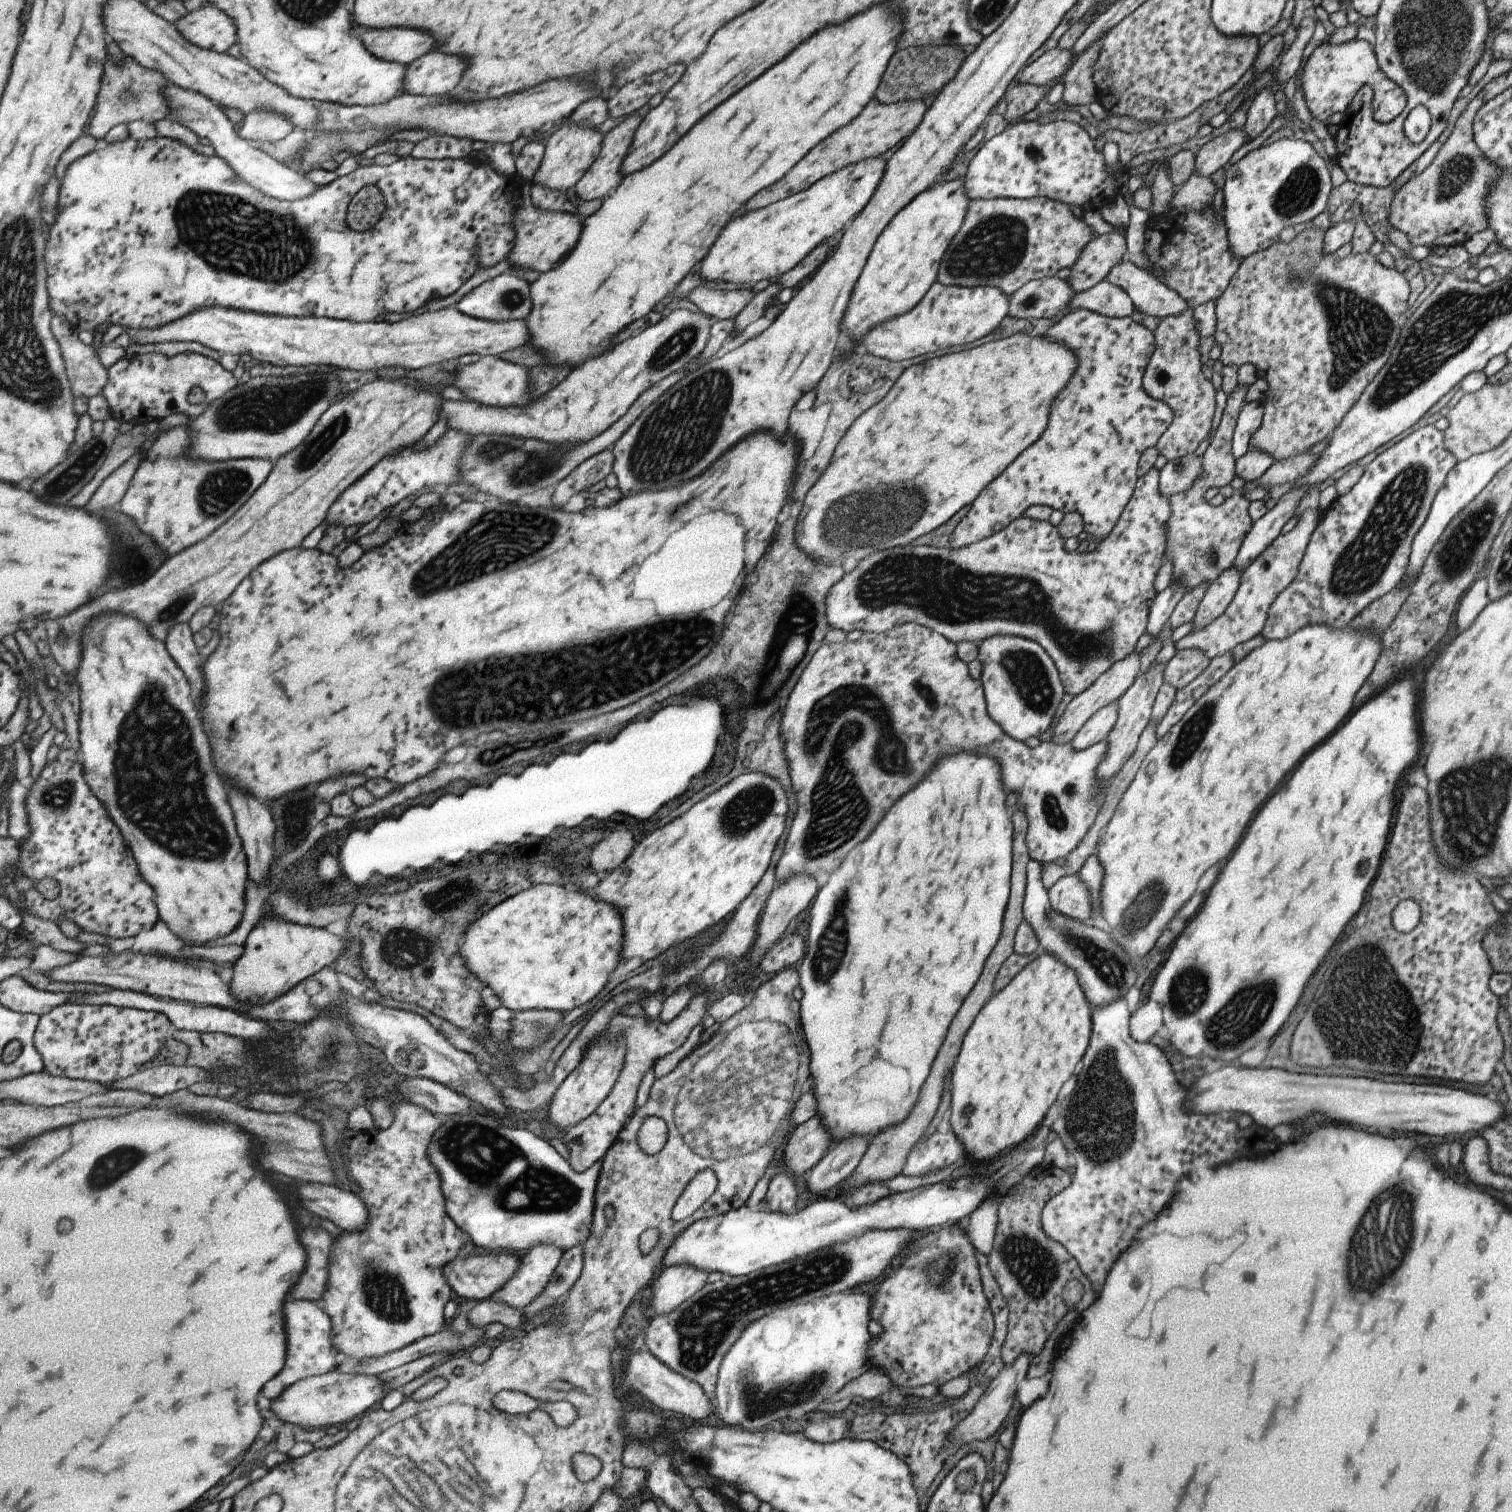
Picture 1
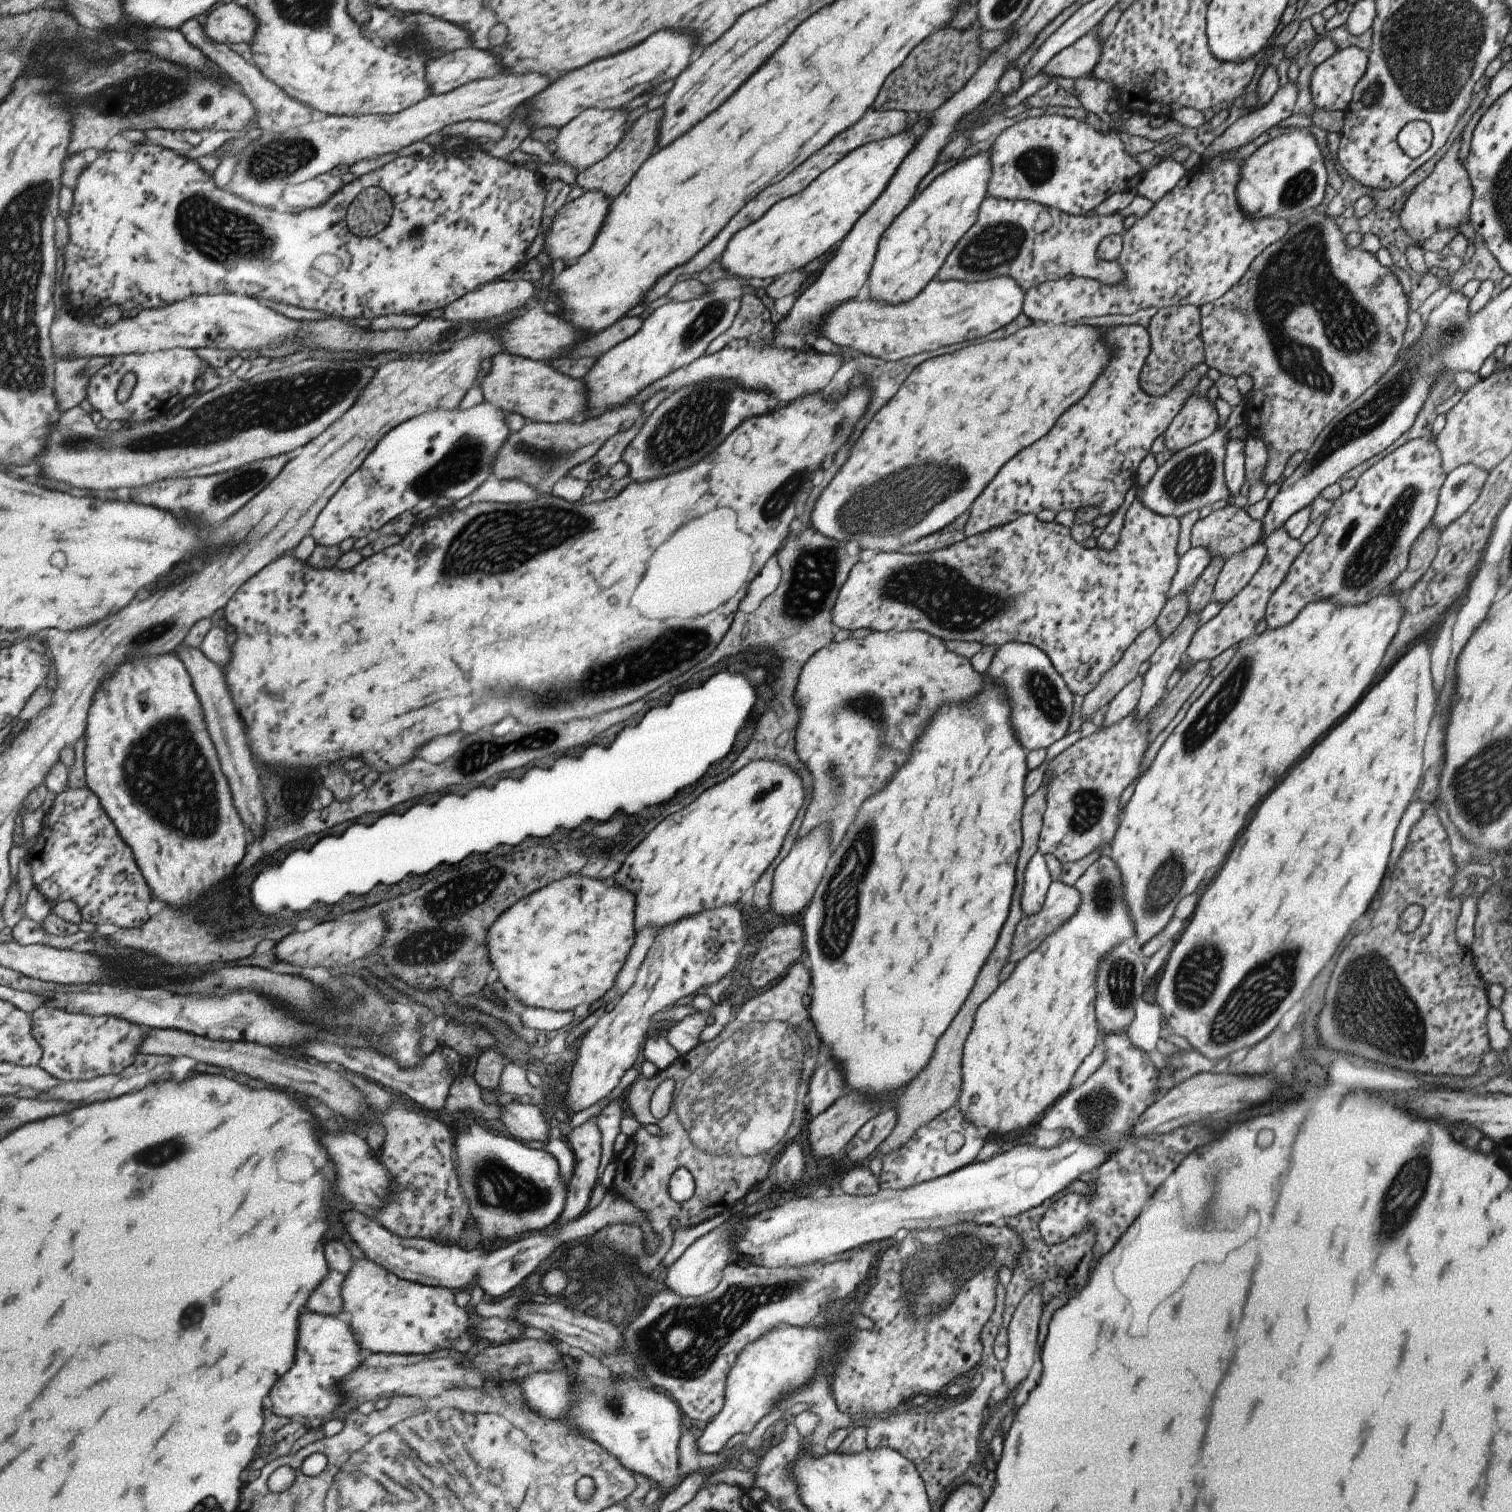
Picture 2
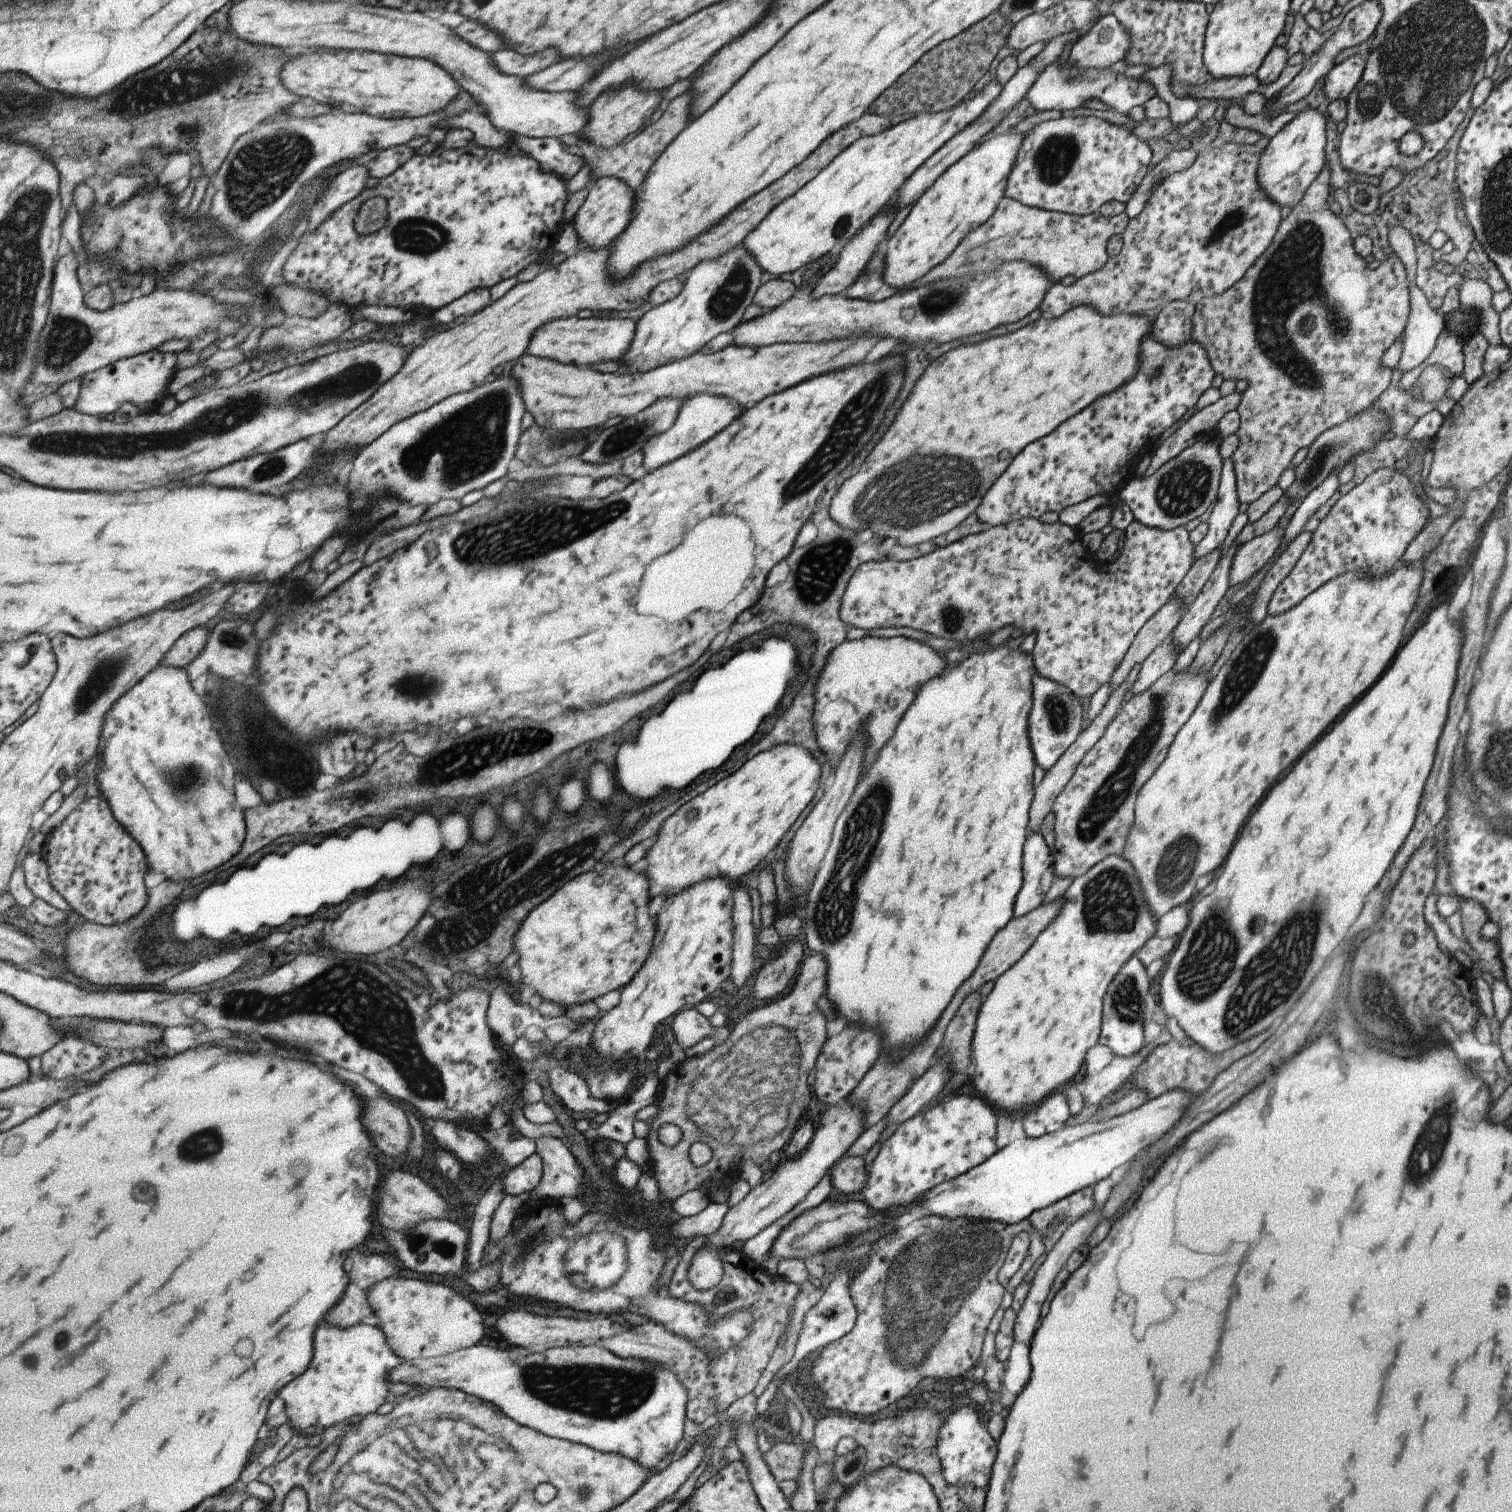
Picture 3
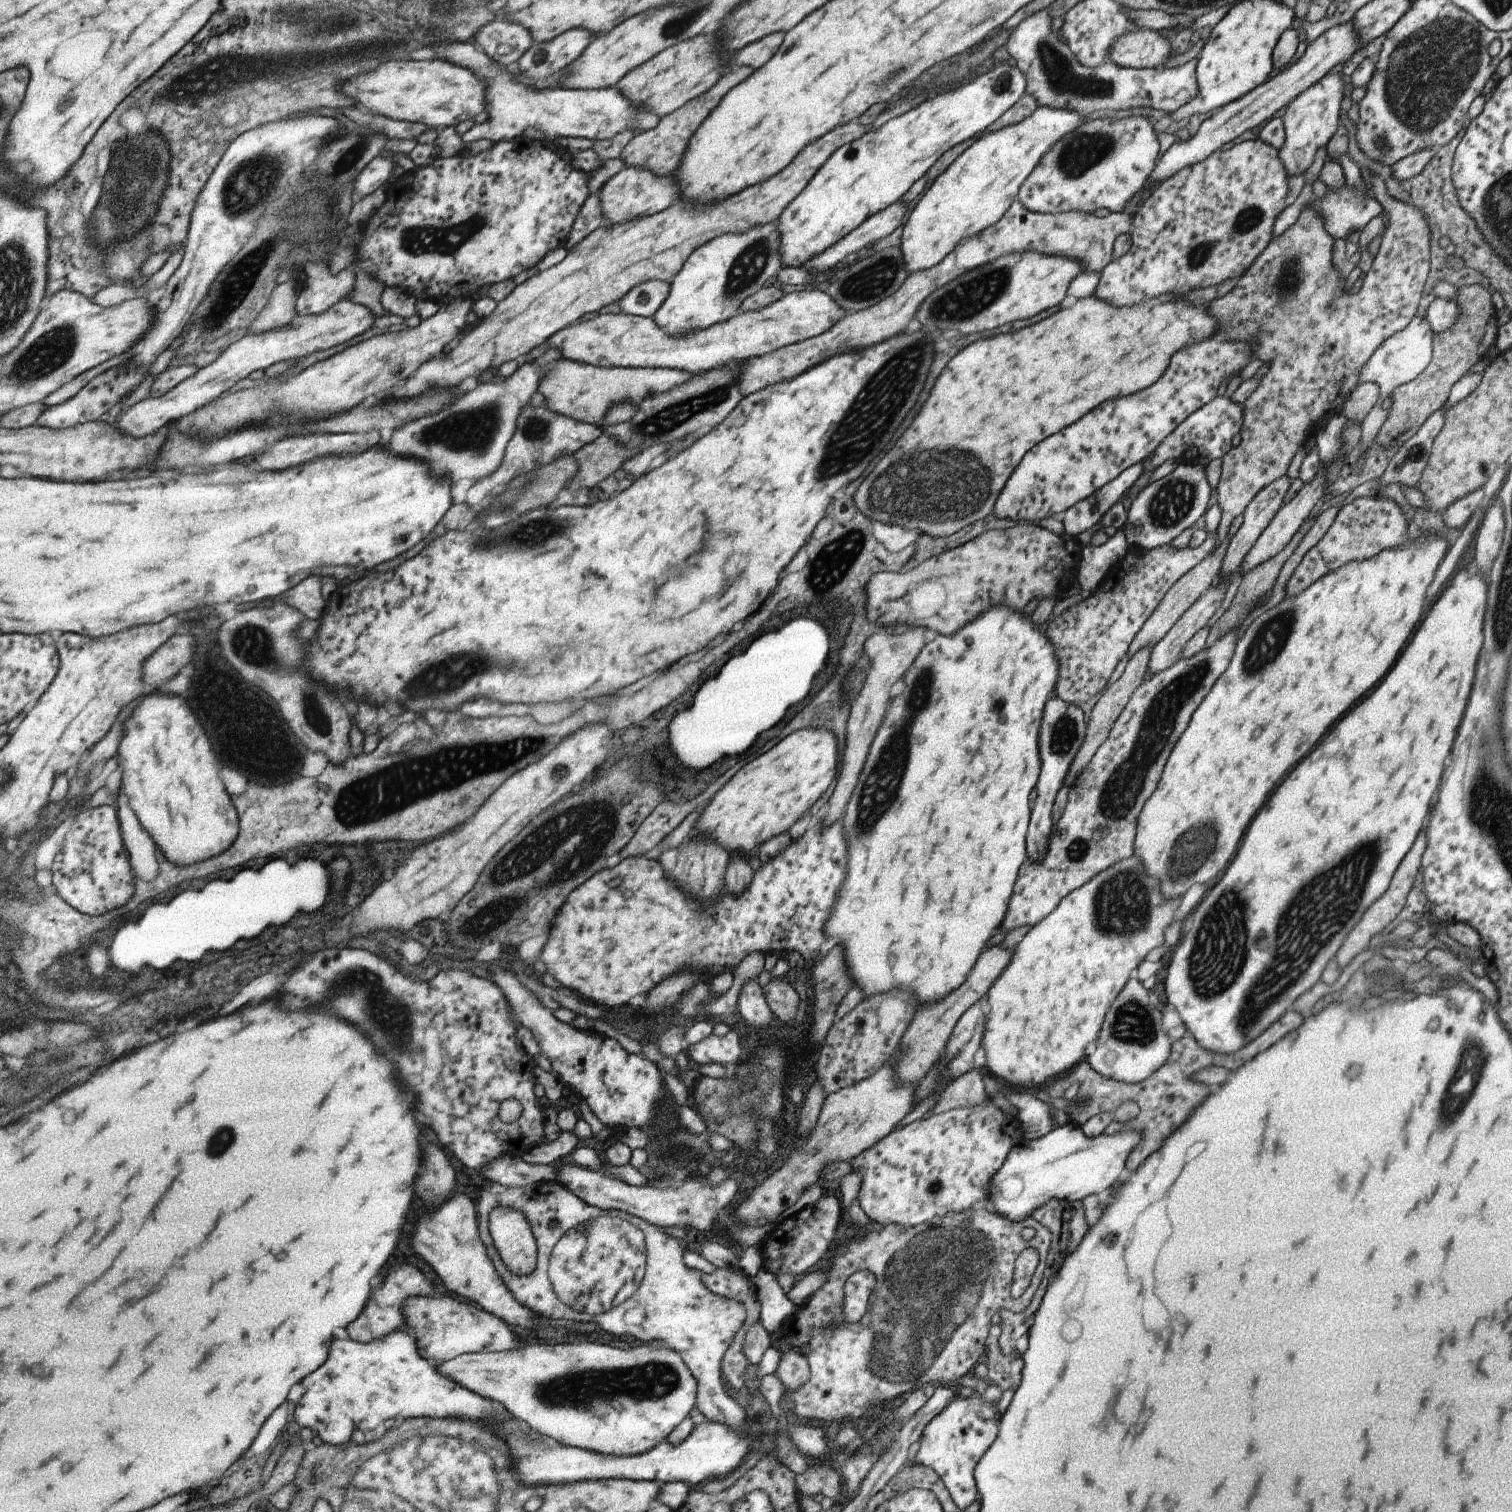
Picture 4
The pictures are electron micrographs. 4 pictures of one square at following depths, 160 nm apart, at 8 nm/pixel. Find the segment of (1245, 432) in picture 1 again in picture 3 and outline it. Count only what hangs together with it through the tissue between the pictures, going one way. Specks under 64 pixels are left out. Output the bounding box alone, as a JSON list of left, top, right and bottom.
[1193,457,1239,560]

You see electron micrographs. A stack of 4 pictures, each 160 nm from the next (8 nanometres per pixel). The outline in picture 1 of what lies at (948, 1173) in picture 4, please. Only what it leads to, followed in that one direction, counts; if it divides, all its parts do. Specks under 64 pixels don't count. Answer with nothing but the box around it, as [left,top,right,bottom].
[900,1131,965,1176]

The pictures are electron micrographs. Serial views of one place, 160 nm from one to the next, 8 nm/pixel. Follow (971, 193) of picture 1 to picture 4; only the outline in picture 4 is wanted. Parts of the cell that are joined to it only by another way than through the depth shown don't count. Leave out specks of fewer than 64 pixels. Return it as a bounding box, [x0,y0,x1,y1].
[1016,115,1158,213]

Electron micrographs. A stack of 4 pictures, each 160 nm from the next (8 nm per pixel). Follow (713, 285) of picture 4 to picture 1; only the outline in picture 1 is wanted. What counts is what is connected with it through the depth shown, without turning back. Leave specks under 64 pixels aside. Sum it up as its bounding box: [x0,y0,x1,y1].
[439,309,714,447]

